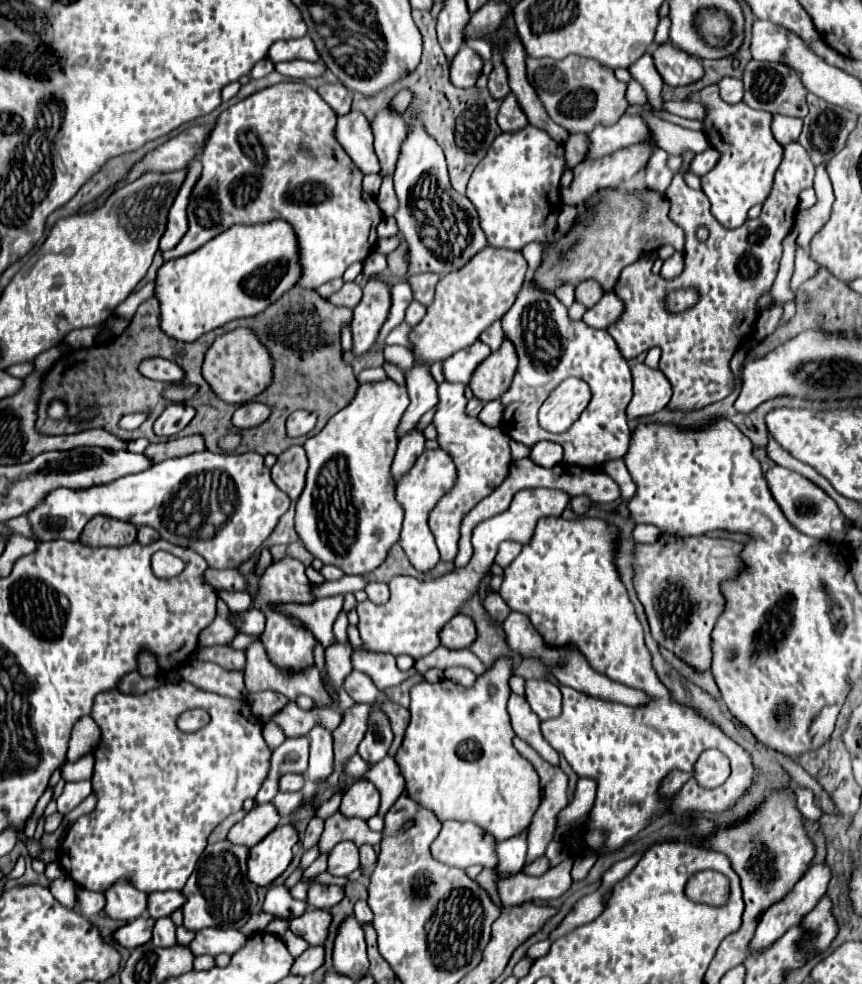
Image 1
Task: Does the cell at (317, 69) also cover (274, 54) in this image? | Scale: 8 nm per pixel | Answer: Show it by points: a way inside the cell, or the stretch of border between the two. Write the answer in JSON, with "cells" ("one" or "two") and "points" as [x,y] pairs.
{"cells":"two","points":[[275,64],[292,60],[321,62]]}

